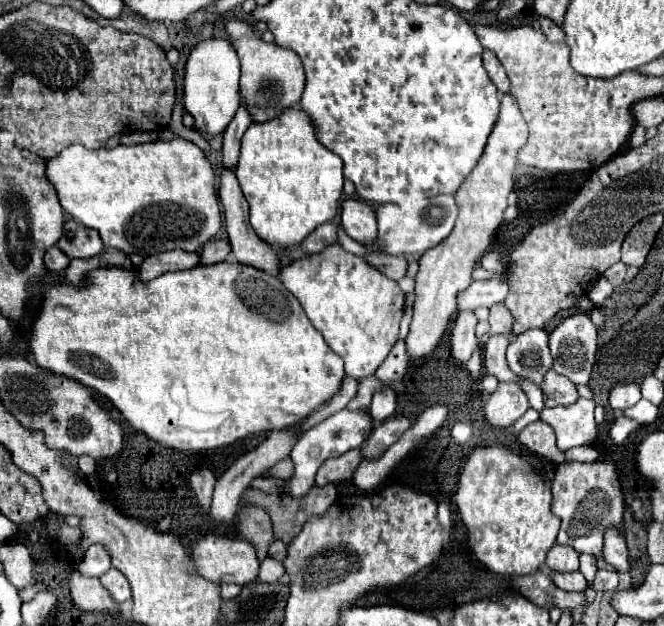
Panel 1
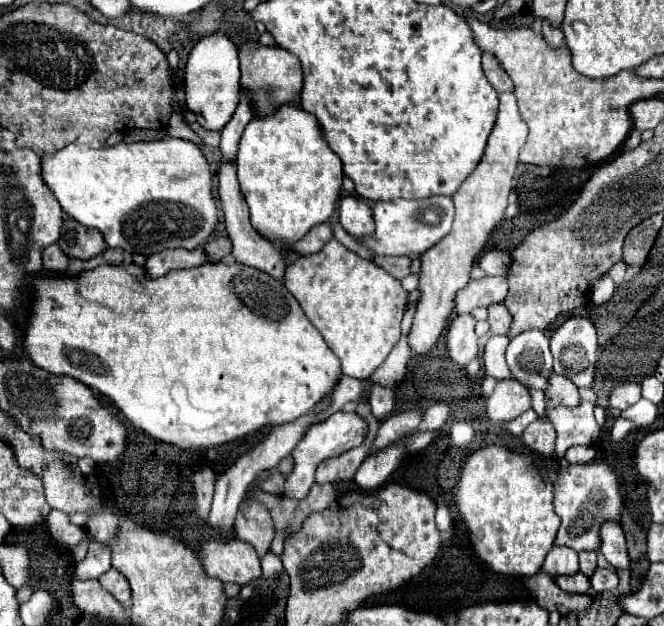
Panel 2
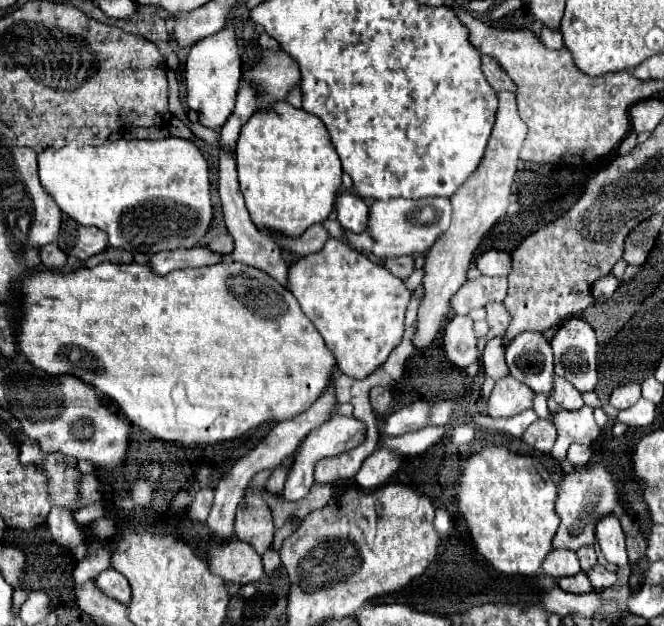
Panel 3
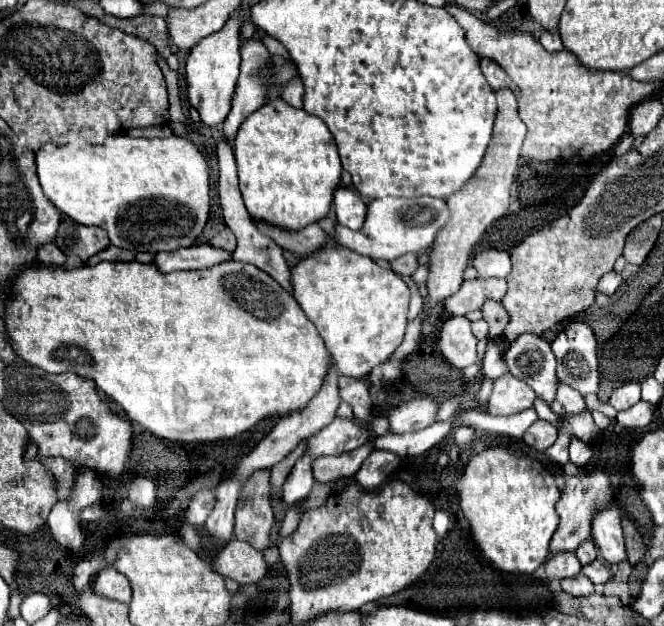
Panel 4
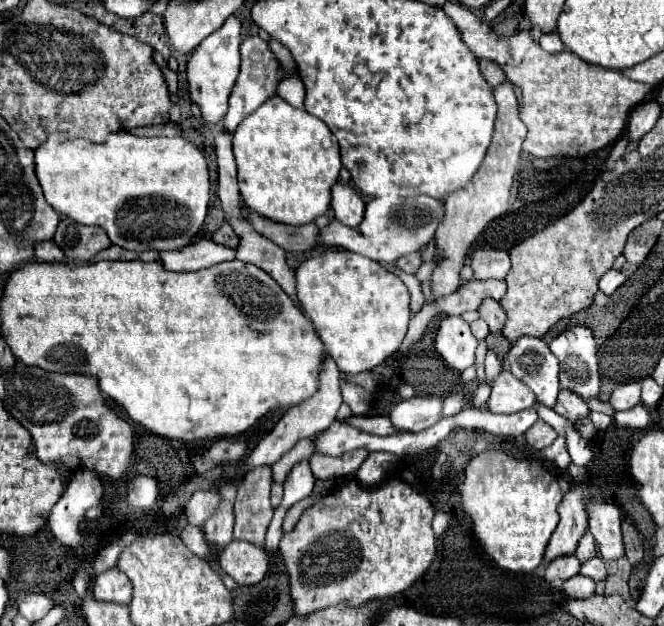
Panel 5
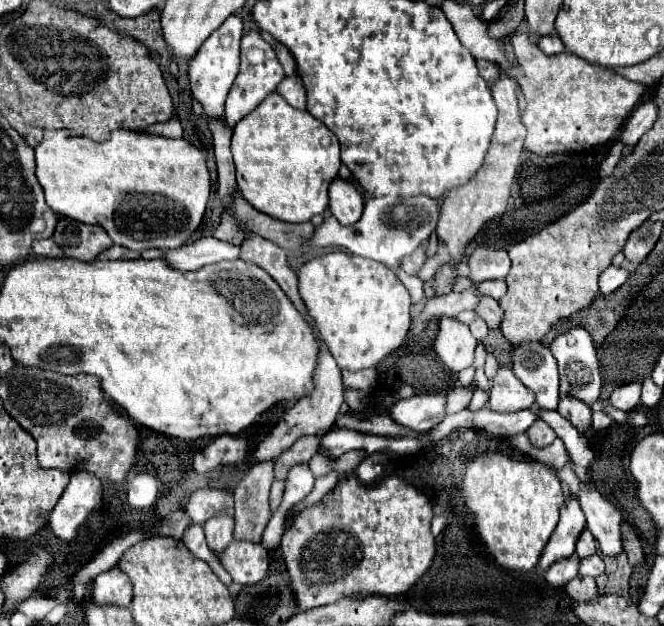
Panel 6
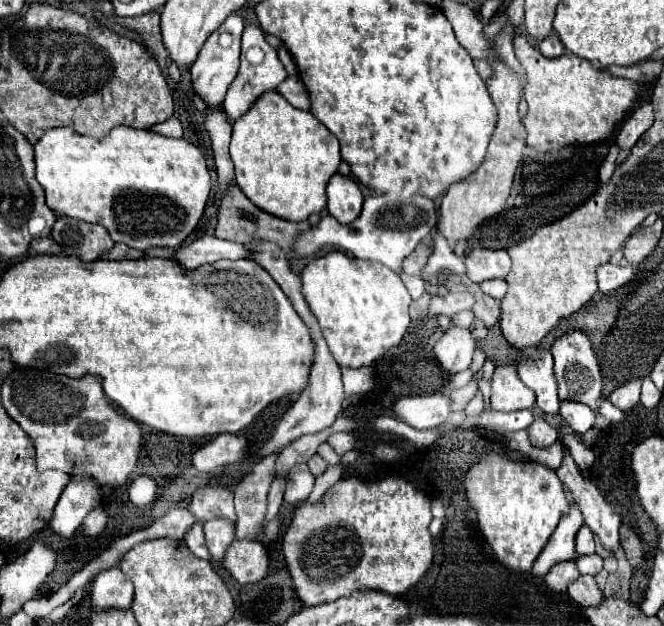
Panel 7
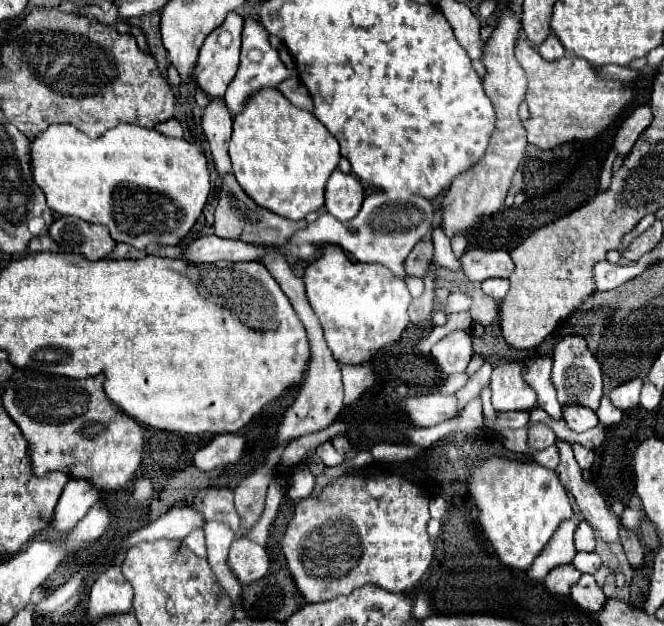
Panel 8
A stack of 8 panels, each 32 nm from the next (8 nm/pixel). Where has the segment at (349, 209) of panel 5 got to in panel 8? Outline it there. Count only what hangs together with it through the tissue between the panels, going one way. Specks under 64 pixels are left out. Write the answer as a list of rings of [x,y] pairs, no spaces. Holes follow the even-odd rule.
[[[336,170],[326,184],[326,210],[340,222],[352,220],[364,200],[362,184],[352,174]]]

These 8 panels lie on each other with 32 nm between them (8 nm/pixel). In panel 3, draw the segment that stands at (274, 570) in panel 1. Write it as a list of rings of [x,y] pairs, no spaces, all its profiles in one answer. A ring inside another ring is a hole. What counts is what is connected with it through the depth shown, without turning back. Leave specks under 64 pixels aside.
[[[268,548],[268,552],[264,554],[264,572],[266,572],[266,576],[270,576],[278,568],[280,568],[280,556],[278,556],[276,550]]]

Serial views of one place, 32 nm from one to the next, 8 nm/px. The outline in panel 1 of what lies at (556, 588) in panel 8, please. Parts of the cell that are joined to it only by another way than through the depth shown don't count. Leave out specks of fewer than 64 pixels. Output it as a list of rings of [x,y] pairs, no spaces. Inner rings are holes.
[[[554,544],[546,556],[546,566],[558,572],[574,572],[578,570],[578,552],[572,546]]]

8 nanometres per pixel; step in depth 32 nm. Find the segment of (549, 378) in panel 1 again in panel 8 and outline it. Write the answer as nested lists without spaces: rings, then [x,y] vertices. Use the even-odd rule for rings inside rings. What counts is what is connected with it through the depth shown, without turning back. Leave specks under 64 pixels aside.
[[[568,404],[562,408],[562,418],[574,432],[586,432],[598,424],[596,412],[590,408],[584,408],[580,404]]]

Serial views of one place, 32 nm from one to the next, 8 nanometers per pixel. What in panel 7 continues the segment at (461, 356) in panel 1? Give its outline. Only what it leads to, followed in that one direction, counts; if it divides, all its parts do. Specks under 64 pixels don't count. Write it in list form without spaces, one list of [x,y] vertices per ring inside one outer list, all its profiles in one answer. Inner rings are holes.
[[[444,315],[437,317],[437,323],[444,330],[444,334],[434,344],[436,358],[450,374],[466,370],[472,364],[476,338],[470,334],[468,328],[450,324],[449,318]]]

